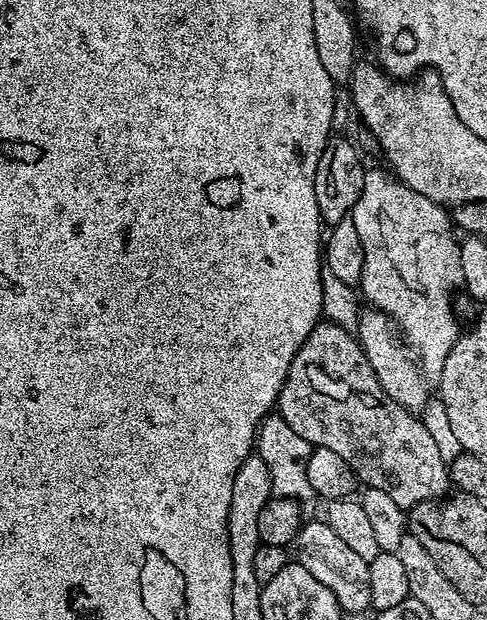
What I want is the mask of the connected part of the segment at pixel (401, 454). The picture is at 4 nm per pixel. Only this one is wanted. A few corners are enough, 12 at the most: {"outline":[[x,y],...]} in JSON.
{"outline":[[320,320],[278,416],[397,507],[446,498],[434,435]]}

